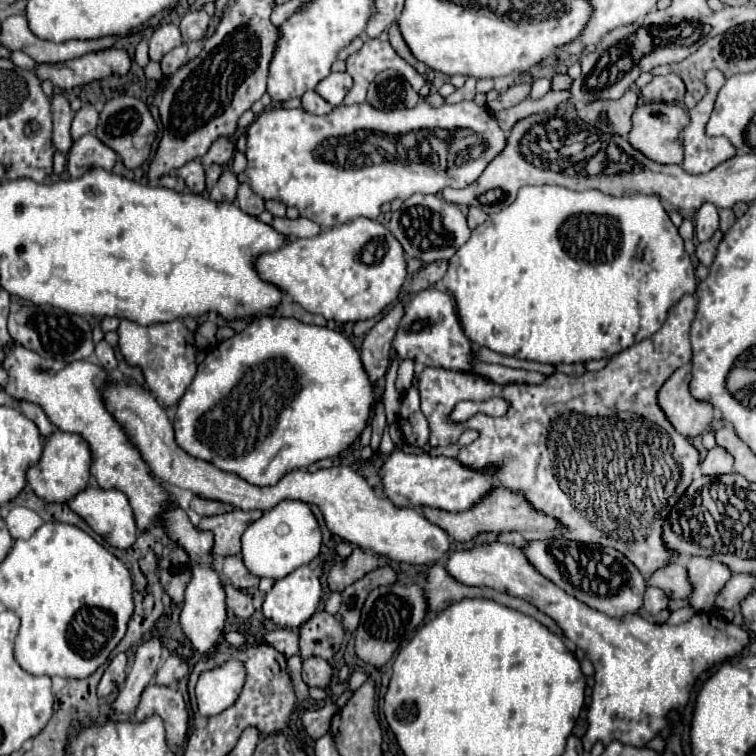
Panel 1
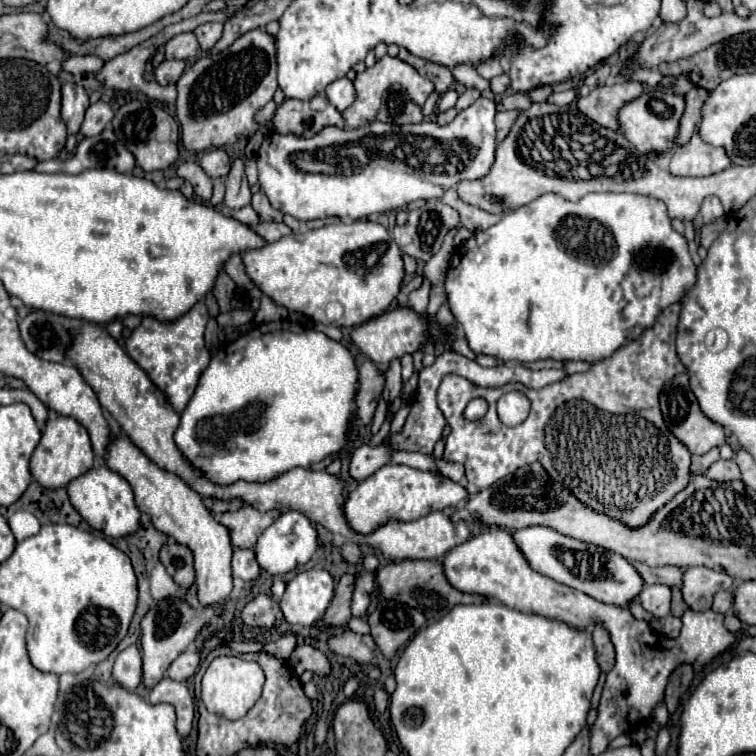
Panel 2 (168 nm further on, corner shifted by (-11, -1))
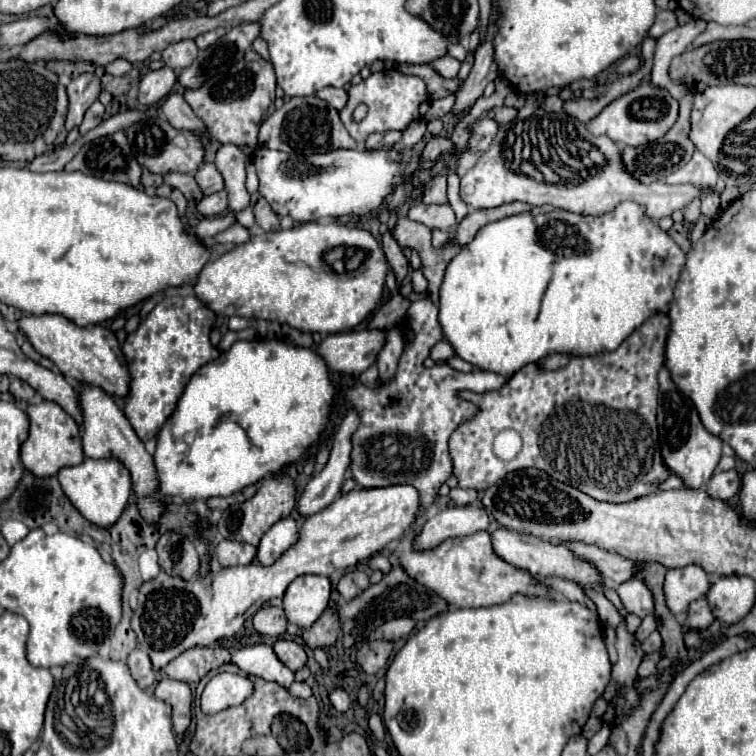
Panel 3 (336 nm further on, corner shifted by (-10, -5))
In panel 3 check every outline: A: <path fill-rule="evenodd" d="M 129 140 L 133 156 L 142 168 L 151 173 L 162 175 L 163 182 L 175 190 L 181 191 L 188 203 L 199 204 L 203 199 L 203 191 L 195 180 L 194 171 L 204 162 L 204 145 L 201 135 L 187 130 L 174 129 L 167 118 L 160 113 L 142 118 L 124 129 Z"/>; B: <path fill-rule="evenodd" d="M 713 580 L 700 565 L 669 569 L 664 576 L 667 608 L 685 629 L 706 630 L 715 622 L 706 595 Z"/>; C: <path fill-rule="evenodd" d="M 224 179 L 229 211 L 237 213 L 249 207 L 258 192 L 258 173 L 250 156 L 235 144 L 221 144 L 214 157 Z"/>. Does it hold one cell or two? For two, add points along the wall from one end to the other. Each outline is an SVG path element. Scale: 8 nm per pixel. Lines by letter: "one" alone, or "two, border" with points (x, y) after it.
A: two, border (193, 174), (191, 172), (172, 171), (167, 172), (163, 176)
B: two, border (705, 597), (697, 598), (687, 607), (684, 612), (683, 622)
C: two, border (250, 160), (245, 166), (245, 187), (251, 196)

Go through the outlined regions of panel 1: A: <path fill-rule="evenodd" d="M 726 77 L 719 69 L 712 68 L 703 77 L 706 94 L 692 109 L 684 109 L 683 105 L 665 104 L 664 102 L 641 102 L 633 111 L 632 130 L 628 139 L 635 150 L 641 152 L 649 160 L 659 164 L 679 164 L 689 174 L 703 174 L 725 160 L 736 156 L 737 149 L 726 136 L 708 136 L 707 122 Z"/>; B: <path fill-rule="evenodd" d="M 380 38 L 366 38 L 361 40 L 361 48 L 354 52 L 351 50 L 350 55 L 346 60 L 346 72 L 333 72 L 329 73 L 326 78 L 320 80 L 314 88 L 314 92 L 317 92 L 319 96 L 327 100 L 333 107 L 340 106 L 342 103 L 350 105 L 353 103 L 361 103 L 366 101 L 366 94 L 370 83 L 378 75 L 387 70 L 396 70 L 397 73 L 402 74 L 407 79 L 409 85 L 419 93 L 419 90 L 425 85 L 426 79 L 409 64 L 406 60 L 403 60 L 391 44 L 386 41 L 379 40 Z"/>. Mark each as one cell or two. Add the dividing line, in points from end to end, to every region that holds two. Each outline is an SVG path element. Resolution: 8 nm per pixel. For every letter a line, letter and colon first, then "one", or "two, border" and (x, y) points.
A: two, border (688, 109), (687, 112), (690, 120), (681, 131), (682, 163)
B: two, border (346, 72), (352, 77), (352, 85), (343, 98), (344, 102)

